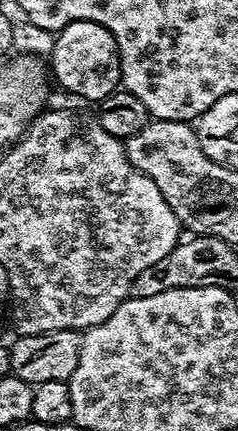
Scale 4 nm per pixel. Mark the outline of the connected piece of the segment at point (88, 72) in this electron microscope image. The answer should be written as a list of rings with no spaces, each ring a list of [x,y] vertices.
[[[74,20],[55,32],[50,56],[50,75],[70,94],[77,95],[80,99],[89,99],[92,105],[99,104],[101,99],[121,86],[120,54],[110,29],[94,21]]]

